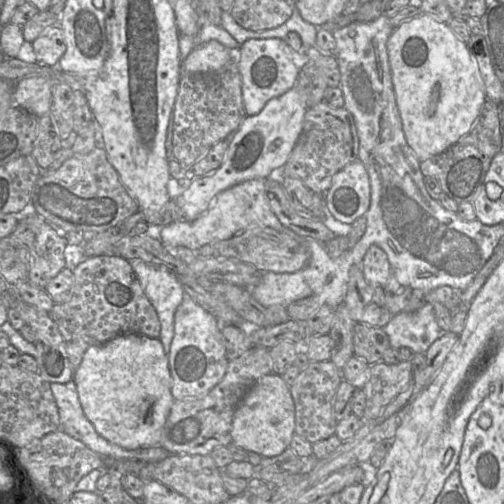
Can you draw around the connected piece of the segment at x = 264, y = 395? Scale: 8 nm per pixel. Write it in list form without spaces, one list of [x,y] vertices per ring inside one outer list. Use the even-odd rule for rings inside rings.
[[[275,373],[261,377],[247,392],[235,410],[232,422],[232,443],[270,458],[278,456],[290,446],[295,433],[295,405],[291,387],[282,375]]]

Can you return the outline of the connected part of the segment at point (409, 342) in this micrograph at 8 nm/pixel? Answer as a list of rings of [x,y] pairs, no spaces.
[[[426,302],[417,311],[403,311],[393,315],[384,330],[394,348],[407,347],[413,353],[426,353],[444,332],[440,329],[434,304]]]

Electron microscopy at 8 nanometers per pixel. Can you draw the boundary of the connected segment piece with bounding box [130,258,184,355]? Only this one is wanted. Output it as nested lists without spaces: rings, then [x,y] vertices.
[[[133,258],[130,263],[158,314],[161,325],[159,338],[165,354],[169,355],[174,337],[175,312],[184,297],[182,284],[166,266],[155,266],[139,258]]]

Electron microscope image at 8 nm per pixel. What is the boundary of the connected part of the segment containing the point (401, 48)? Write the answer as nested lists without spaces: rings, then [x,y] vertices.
[[[420,14],[395,28],[387,42],[389,64],[408,145],[420,162],[438,155],[466,135],[487,100],[476,59],[448,24]]]

